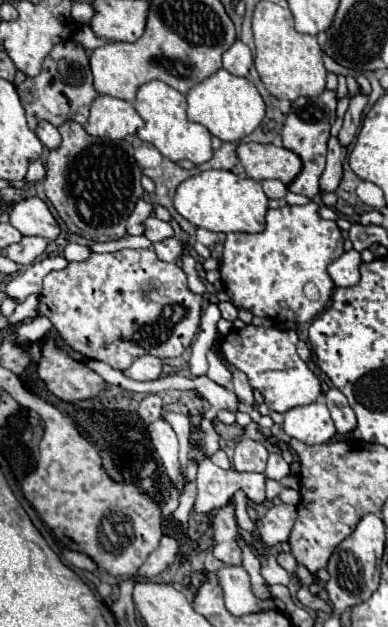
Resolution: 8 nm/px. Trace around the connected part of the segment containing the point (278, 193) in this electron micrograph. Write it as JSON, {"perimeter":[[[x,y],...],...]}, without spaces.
{"perimeter":[[[266,179],[266,181],[262,181],[262,187],[264,187],[264,193],[268,199],[284,199],[284,195],[288,193],[286,185],[278,179]]]}

